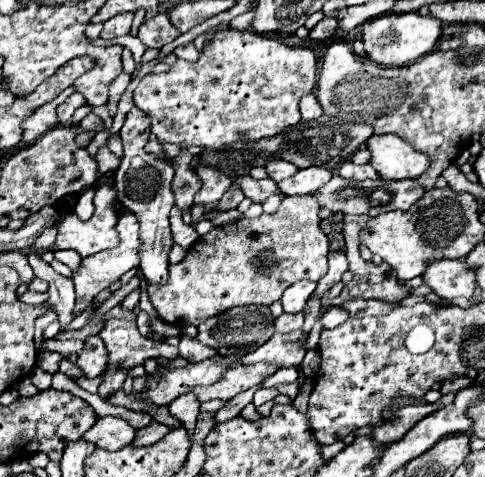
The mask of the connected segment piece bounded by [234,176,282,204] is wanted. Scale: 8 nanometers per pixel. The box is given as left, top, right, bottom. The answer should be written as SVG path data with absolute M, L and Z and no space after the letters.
M240 176L240 178L234 178L234 186L242 188L242 192L246 194L246 198L250 198L256 204L262 204L272 194L282 194L280 188L278 188L278 184L272 178L254 180L250 176Z

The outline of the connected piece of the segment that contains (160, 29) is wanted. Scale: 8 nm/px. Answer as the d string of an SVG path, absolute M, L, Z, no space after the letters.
M164 12L156 14L150 22L144 22L138 30L138 38L146 44L146 48L160 48L178 36L180 32L176 32L174 24L170 24L168 14Z

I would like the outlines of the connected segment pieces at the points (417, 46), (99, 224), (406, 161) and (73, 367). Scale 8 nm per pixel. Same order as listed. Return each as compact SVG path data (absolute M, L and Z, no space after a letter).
M418 12L408 14L384 14L364 22L362 42L366 56L380 66L406 66L416 62L420 56L432 52L442 36L442 22L434 16L420 16Z
M102 184L94 196L94 214L88 222L82 222L78 216L66 216L58 226L56 246L72 248L82 258L96 254L100 250L114 248L118 244L116 232L116 188Z
M374 134L368 138L366 146L370 150L370 164L384 180L418 178L430 166L426 154L414 150L408 142L396 138L394 134Z
M64 356L60 361L59 371L70 378L80 378L85 376L82 370L75 363L72 363Z

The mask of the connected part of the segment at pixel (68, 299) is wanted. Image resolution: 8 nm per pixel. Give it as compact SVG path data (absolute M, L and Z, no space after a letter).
M26 252L26 256L28 256L28 264L32 266L34 274L50 284L50 292L48 292L50 300L48 300L48 304L52 304L52 308L56 310L60 326L62 328L68 326L72 322L72 308L74 308L74 302L76 302L72 280L60 276L50 264L46 264L40 258L38 252Z

